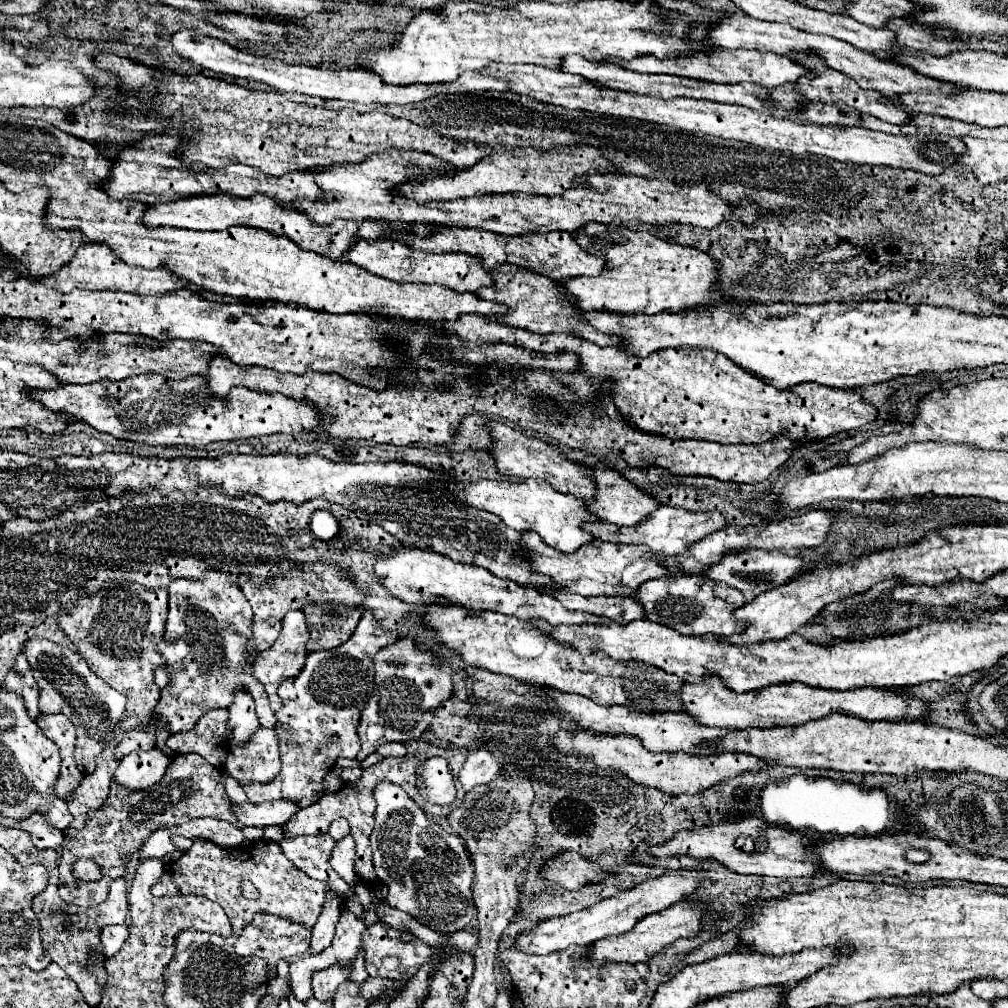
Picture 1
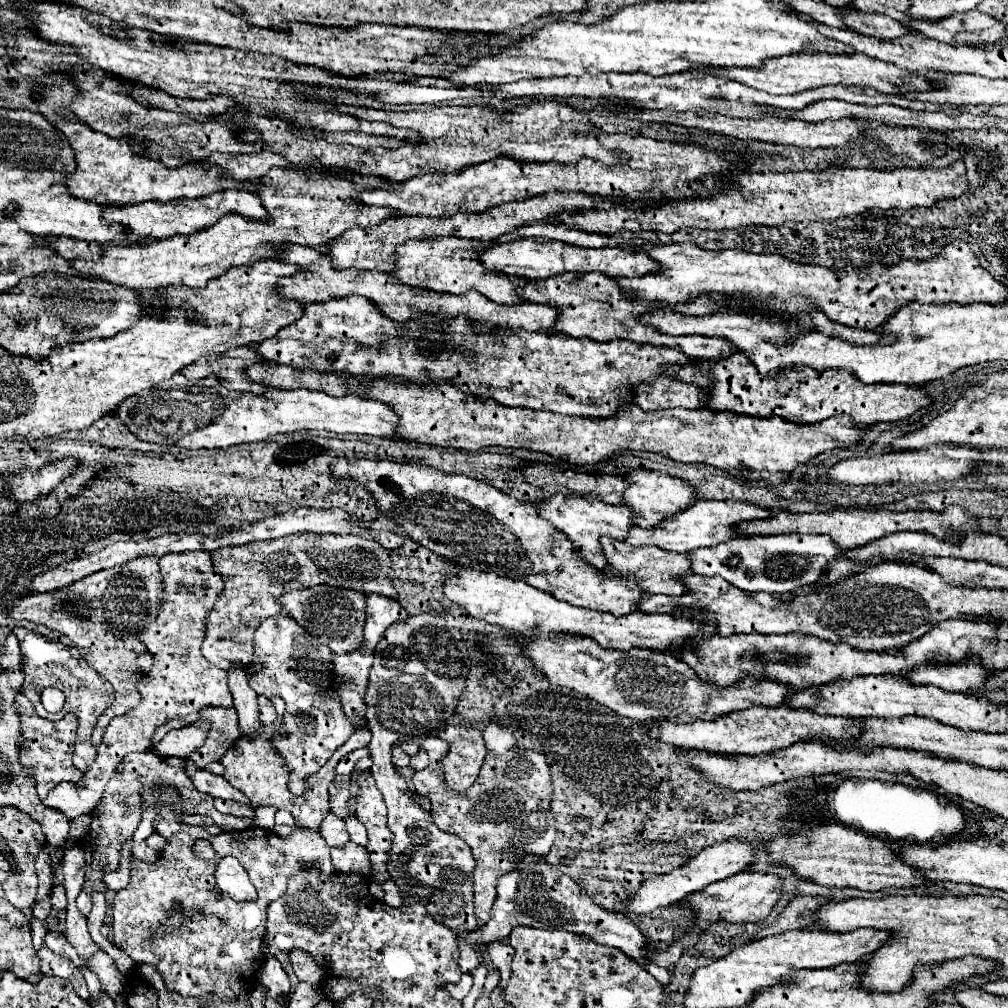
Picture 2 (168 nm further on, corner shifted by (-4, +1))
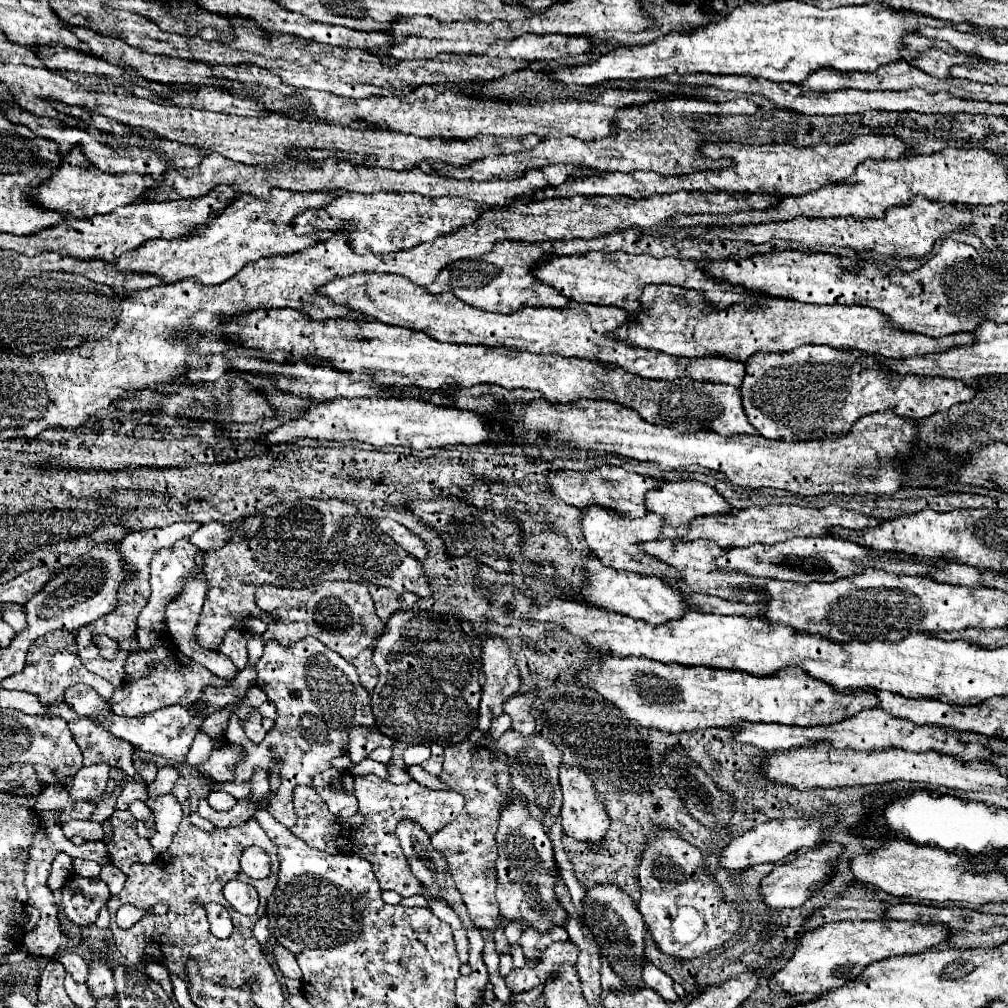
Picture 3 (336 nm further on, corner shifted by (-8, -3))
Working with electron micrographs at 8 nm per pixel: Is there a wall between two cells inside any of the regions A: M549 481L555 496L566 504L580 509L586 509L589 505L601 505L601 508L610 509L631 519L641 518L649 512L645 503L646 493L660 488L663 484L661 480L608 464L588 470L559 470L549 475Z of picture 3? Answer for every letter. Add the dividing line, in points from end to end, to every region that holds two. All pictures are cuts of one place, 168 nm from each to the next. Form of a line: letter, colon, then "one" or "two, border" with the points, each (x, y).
A: one

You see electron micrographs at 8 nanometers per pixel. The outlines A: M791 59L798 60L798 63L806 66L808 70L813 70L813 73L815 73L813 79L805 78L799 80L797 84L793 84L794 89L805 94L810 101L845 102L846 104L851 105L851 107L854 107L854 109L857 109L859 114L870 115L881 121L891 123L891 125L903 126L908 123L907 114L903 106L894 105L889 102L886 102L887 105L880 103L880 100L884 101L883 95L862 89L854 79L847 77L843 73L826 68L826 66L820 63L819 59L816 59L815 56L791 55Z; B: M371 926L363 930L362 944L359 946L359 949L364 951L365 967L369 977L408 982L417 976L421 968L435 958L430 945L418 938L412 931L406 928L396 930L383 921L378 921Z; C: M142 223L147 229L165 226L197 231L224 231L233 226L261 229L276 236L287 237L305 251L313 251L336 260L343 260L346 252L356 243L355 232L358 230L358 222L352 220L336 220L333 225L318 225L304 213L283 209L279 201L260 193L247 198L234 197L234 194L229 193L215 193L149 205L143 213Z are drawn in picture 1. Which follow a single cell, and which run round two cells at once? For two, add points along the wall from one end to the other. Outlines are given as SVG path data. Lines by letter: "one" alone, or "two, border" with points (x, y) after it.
A: one
B: one
C: one

